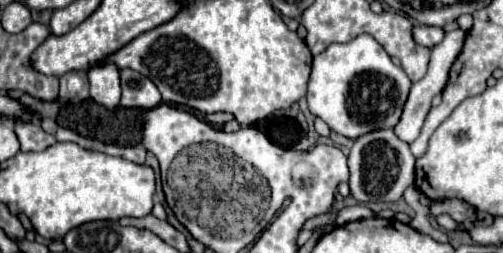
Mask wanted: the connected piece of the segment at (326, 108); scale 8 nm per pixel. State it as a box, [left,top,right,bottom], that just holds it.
[307,34,411,138]

